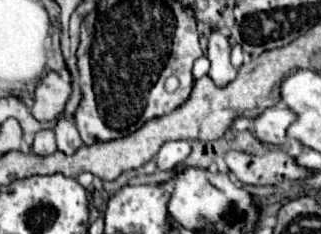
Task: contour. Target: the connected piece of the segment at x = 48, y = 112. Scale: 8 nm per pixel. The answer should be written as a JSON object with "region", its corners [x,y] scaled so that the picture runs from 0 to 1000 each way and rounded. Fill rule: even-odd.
{"region":[[[146,308],[121,368],[109,376],[109,410],[103,410],[103,453],[97,453],[97,487],[115,513],[171,513],[196,487],[202,436],[215,427],[221,402],[221,359],[190,342],[190,325],[178,308]]]}

